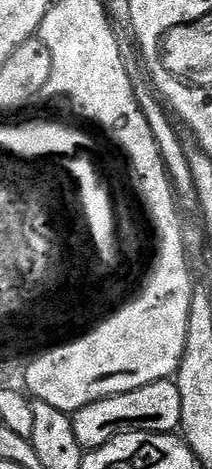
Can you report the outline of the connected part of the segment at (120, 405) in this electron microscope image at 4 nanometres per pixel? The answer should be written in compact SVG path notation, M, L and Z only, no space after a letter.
M175 380L155 381L141 389L107 397L82 407L71 418L78 443L85 450L101 449L124 433L170 433L181 428L183 419L182 395Z

